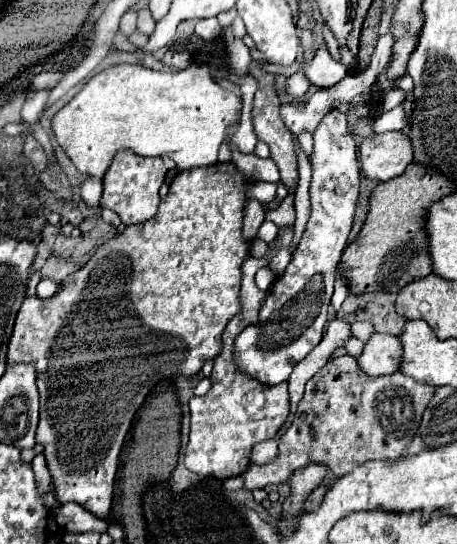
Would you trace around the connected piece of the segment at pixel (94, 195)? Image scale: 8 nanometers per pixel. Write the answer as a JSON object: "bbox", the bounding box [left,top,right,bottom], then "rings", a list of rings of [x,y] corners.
{"bbox":[81,179,103,209],"rings":[[[87,179],[83,185],[81,185],[81,197],[83,201],[93,207],[93,209],[99,209],[99,199],[101,199],[101,191],[103,191],[103,183],[101,179]]]}

